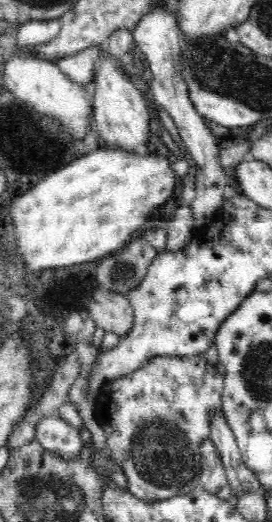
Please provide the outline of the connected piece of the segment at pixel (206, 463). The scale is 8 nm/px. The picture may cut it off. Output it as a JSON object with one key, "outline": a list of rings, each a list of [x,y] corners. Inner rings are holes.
{"outline":[[[210,438],[201,442],[199,451],[201,456],[200,486],[216,494],[222,487],[228,485],[220,454]]]}

